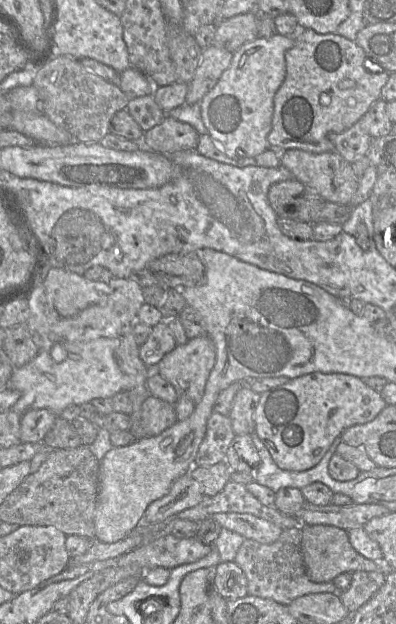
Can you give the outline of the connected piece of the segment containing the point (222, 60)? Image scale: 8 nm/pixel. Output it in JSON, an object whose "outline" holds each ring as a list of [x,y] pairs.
{"outline":[[[213,45],[204,48],[195,74],[188,83],[185,103],[199,104],[201,99],[215,86],[221,74],[228,68],[231,58],[232,53],[226,49]]]}

